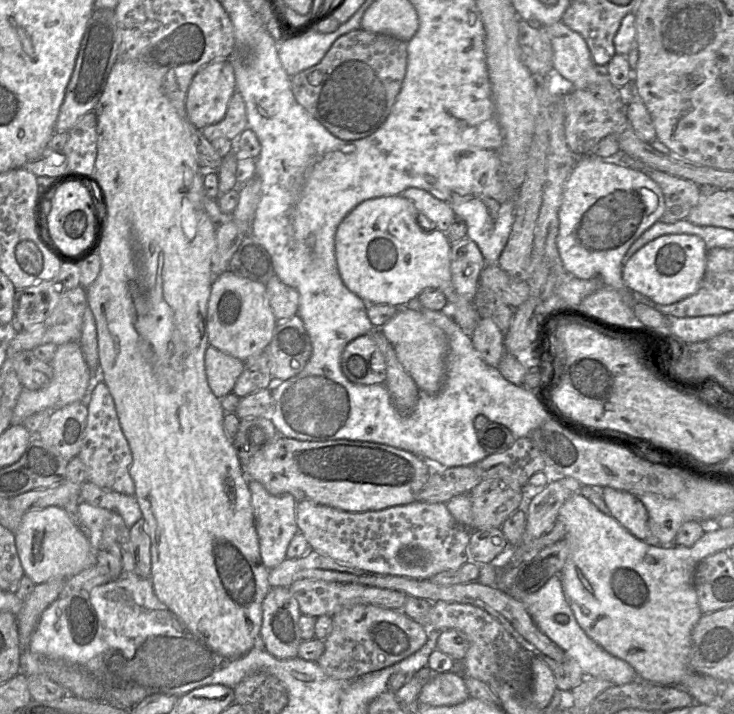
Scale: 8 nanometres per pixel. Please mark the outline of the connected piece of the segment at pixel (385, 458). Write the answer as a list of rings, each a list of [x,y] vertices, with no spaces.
[[[278,436],[257,452],[244,470],[249,480],[258,481],[270,494],[287,493],[297,501],[310,500],[347,512],[365,512],[415,502],[431,473],[431,464],[386,444],[348,439],[303,441]]]

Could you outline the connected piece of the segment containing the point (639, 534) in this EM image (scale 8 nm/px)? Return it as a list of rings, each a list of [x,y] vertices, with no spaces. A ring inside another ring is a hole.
[[[604,487],[602,496],[609,509],[609,515],[630,534],[639,540],[646,540],[649,537],[648,513],[636,495]]]

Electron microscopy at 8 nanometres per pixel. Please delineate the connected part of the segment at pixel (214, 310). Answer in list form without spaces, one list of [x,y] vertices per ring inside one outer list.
[[[230,270],[216,277],[208,302],[207,334],[209,345],[242,361],[268,348],[278,322],[270,307],[266,285],[240,277]]]

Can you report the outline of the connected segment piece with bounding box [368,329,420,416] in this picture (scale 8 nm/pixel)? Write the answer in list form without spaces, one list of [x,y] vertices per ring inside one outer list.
[[[374,329],[368,334],[372,335],[385,357],[385,386],[388,389],[393,406],[399,414],[403,416],[410,415],[420,396],[418,386],[398,360],[392,344],[385,337],[382,330]]]

